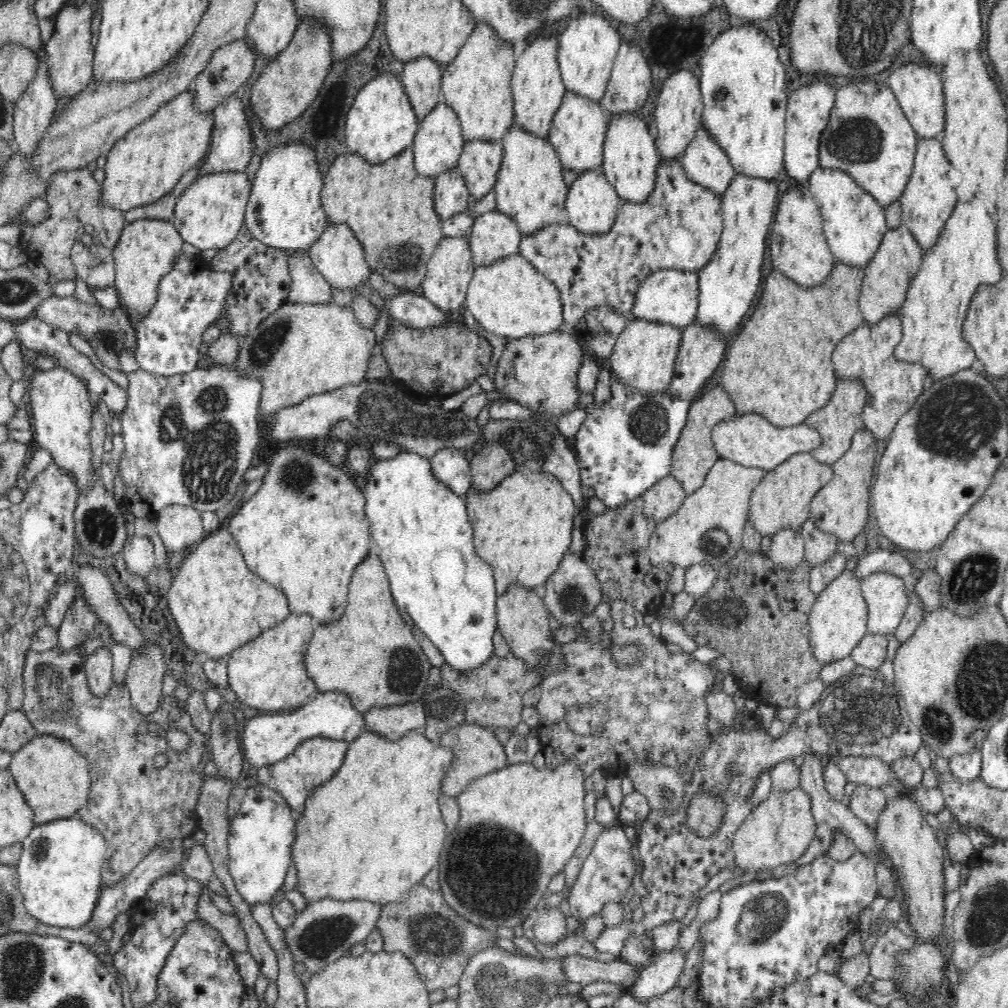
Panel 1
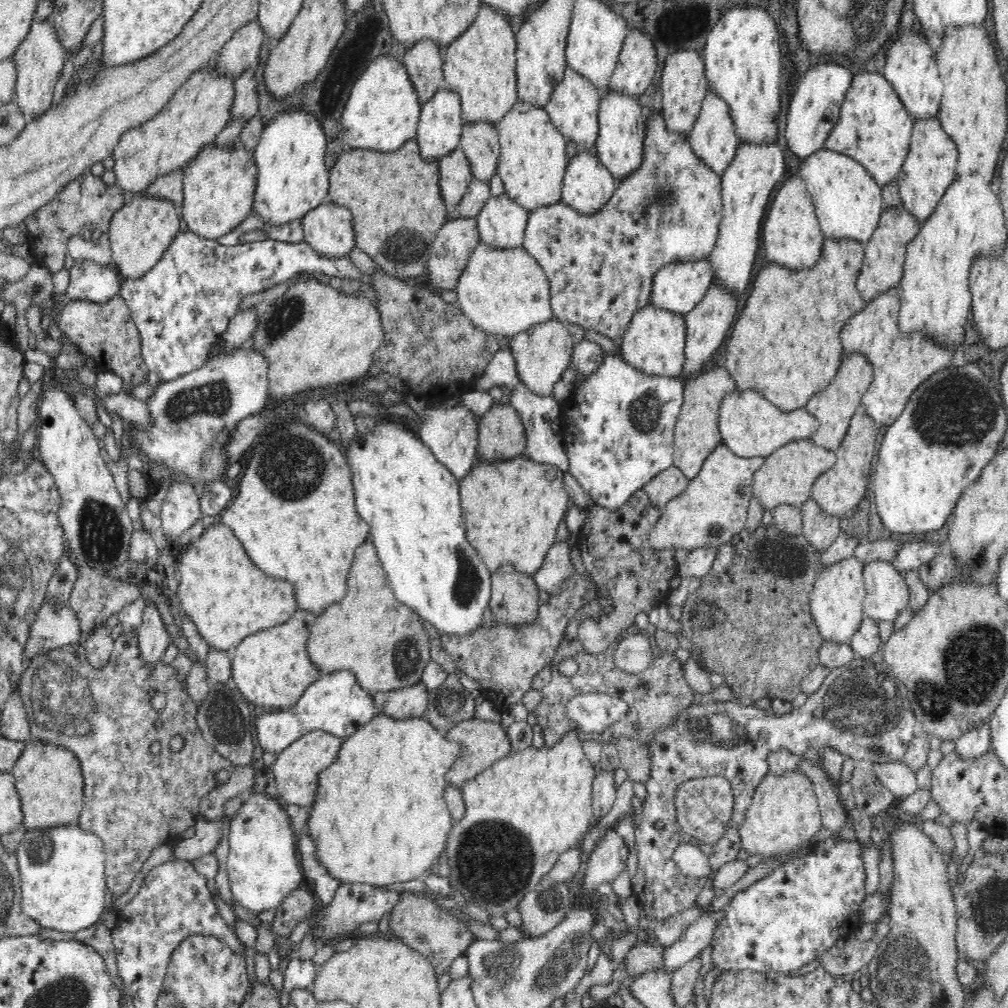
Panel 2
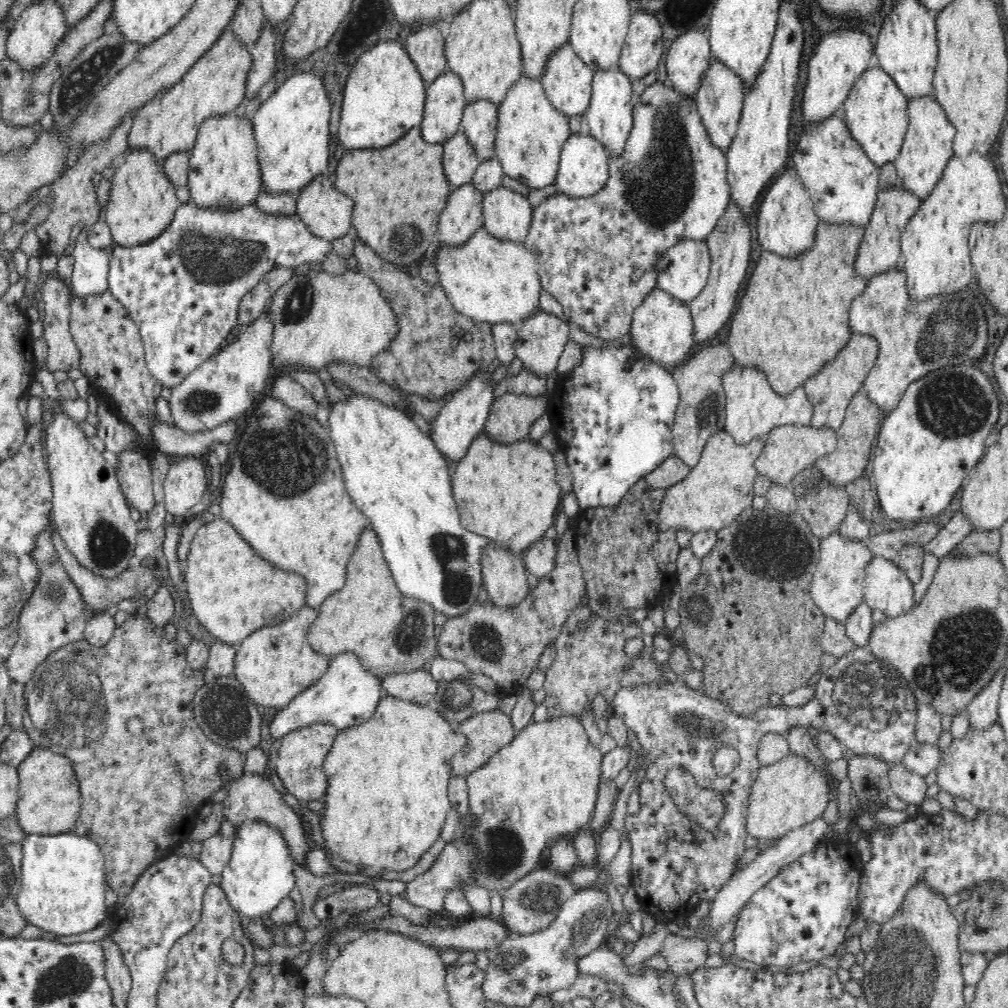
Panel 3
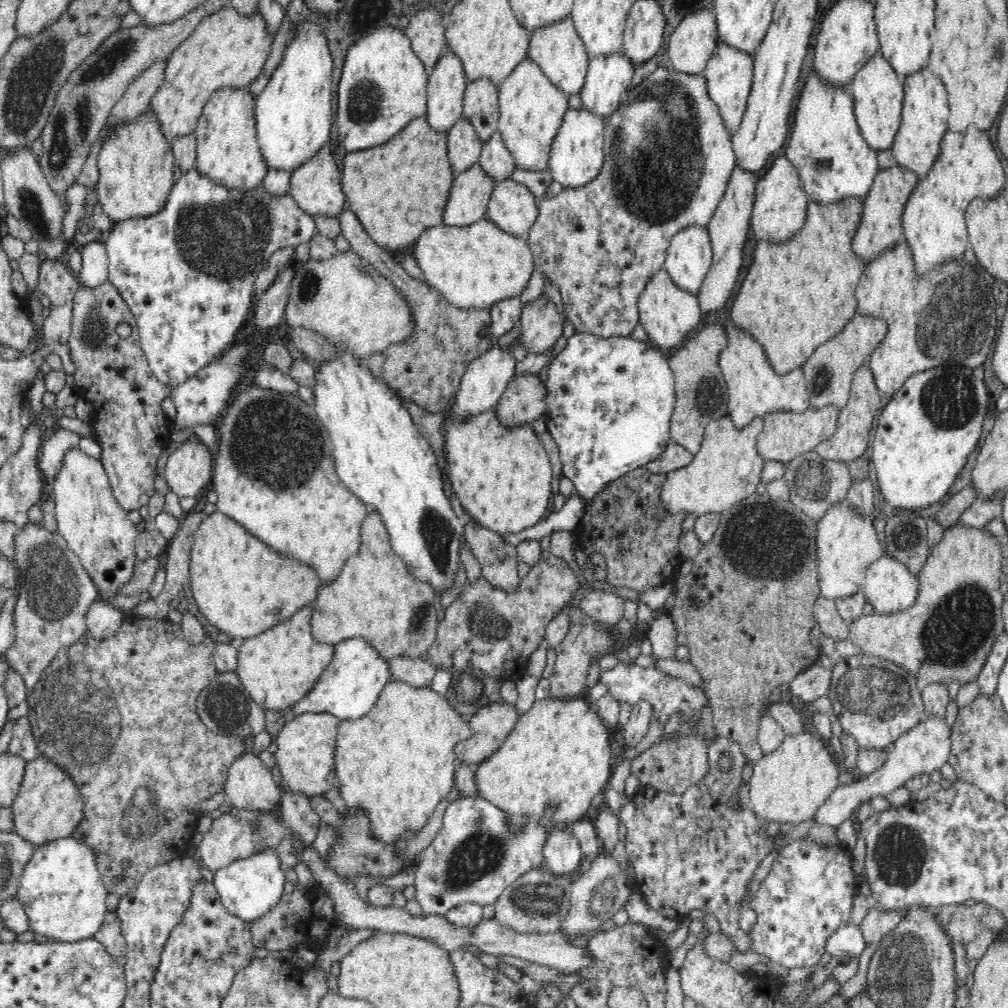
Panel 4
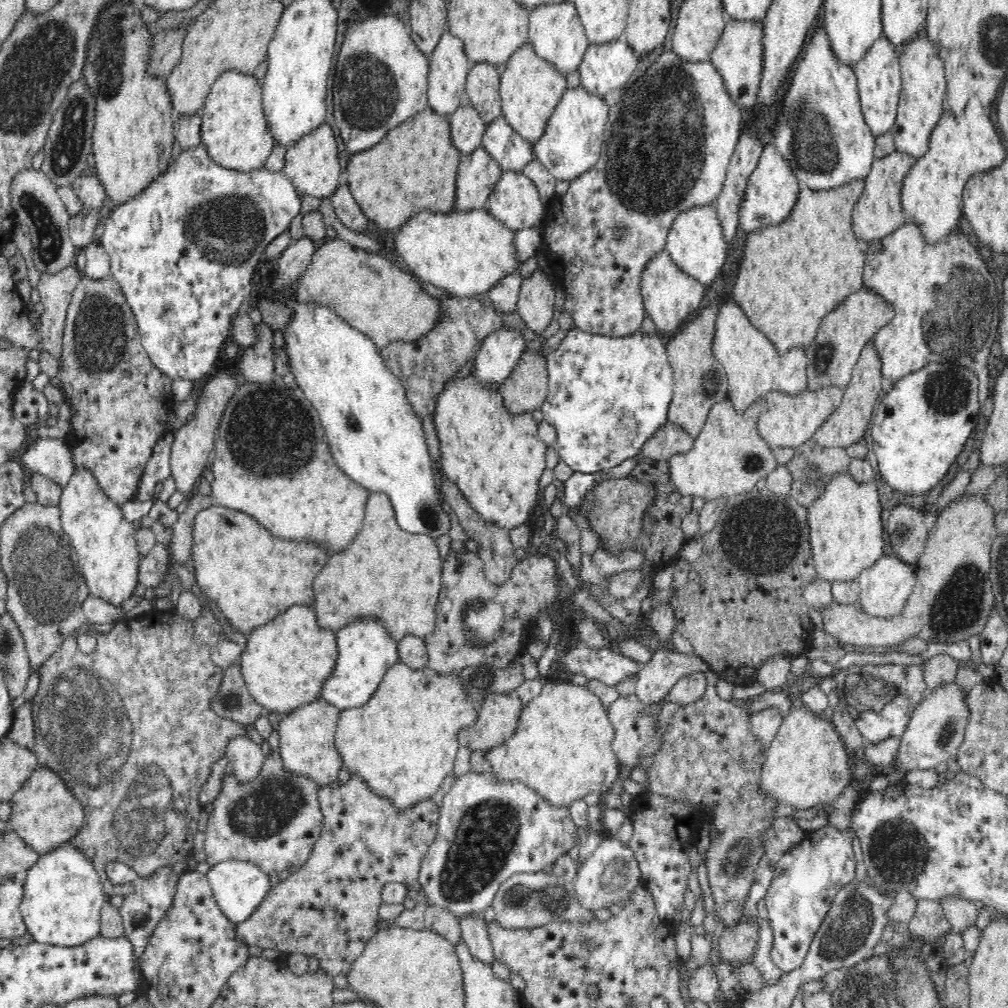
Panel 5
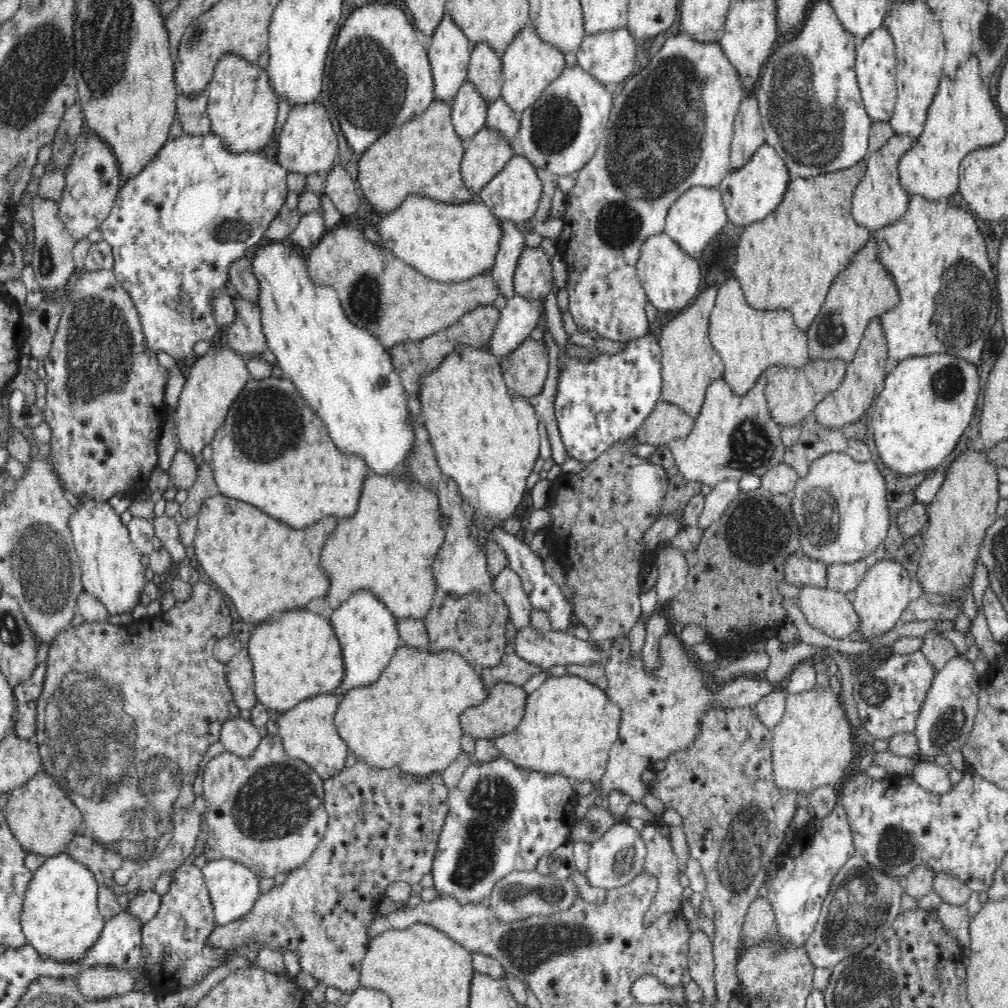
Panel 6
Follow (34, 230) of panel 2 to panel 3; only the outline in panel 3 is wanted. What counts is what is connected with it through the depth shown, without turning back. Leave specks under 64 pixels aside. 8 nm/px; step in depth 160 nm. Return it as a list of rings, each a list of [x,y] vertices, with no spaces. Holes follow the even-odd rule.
[[[128,112],[126,118],[120,122],[112,130],[112,134],[108,136],[108,140],[101,140],[84,150],[84,154],[76,161],[73,167],[68,168],[60,179],[52,183],[49,196],[53,200],[50,214],[36,226],[38,238],[48,248],[50,254],[54,254],[59,259],[64,255],[64,250],[68,248],[69,233],[72,228],[76,228],[76,224],[86,224],[91,226],[100,220],[100,210],[102,205],[98,203],[96,195],[96,187],[92,180],[96,172],[102,172],[104,168],[110,167],[110,163],[114,158],[128,150],[128,133],[133,123],[136,112]]]

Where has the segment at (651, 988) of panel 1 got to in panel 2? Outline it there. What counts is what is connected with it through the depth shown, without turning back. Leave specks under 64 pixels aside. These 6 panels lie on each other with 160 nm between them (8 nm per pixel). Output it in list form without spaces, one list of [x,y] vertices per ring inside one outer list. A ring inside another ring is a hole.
[[[723,908],[717,913],[702,912],[696,923],[692,923],[680,938],[667,946],[663,952],[665,972],[672,974],[684,967],[694,956],[711,944],[713,932],[719,927],[723,919]]]

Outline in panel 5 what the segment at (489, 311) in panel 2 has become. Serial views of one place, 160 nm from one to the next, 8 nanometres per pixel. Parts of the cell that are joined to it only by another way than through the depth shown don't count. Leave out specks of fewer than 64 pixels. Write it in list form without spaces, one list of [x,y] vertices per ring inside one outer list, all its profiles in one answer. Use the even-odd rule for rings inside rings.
[[[480,208],[468,212],[420,212],[408,218],[393,239],[396,252],[415,276],[459,299],[472,299],[488,293],[498,280],[520,268],[514,255],[515,233],[486,208]]]

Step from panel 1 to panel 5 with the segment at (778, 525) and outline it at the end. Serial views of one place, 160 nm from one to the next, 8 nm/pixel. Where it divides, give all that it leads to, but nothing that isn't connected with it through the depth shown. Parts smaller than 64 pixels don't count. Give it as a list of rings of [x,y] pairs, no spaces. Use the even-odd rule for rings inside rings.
[[[826,386],[820,390],[804,390],[798,394],[772,391],[764,397],[764,410],[760,413],[757,429],[759,435],[769,447],[797,448],[808,438],[813,438],[814,432],[828,420],[828,416],[840,406],[843,389],[839,386]]]

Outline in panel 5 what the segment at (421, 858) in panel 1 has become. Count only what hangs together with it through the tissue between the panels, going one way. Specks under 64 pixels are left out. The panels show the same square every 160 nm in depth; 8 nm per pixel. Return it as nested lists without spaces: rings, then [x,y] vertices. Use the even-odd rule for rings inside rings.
[[[398,660],[388,668],[376,692],[364,706],[340,711],[335,745],[348,773],[362,777],[372,792],[389,800],[397,810],[404,810],[424,798],[431,798],[440,788],[442,780],[453,771],[460,745],[458,733],[472,726],[477,716],[460,684],[459,674],[439,674],[429,666],[412,670]]]

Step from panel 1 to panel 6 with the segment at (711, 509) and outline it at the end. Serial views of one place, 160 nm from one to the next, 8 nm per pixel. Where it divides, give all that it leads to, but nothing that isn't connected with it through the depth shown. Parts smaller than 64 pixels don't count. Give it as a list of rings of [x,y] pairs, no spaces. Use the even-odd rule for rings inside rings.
[[[760,374],[756,384],[740,398],[724,378],[712,380],[711,386],[706,388],[692,432],[684,439],[670,440],[667,445],[686,480],[697,480],[712,488],[720,480],[739,481],[750,473],[762,476],[783,462],[785,446],[781,439],[782,426],[772,420],[765,395],[766,384],[765,374]]]

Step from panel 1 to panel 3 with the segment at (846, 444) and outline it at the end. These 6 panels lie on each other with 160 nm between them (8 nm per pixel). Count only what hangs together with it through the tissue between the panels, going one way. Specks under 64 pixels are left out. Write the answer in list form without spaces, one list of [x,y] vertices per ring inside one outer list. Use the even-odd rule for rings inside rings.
[[[852,333],[846,348],[842,348],[840,354],[832,362],[824,364],[816,372],[816,376],[812,376],[804,382],[808,400],[811,401],[813,406],[811,426],[814,428],[831,428],[837,433],[838,428],[844,422],[846,410],[852,396],[864,389],[866,377],[868,372],[872,370],[874,362],[876,362],[878,351],[878,343],[873,336]]]

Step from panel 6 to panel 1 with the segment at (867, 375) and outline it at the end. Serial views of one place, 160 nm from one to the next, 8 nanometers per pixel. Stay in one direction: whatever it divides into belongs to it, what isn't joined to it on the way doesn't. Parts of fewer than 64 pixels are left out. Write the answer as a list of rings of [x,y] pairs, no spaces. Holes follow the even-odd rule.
[[[861,427],[852,438],[848,452],[832,465],[833,475],[814,496],[809,508],[811,518],[818,530],[830,533],[842,542],[852,542],[856,536],[867,530],[870,478],[874,474],[874,464],[878,456],[877,439]]]

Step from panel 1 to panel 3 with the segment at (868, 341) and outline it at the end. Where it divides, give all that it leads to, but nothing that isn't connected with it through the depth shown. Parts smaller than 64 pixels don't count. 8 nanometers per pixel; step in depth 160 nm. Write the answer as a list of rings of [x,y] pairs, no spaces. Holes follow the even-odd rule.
[[[901,265],[872,276],[866,284],[864,293],[852,301],[850,330],[851,334],[867,334],[877,340],[877,359],[868,372],[863,390],[883,413],[896,408],[911,382],[940,368],[962,364],[972,368],[972,358],[984,354],[988,330],[986,314],[982,310],[984,295],[978,290],[932,296],[924,302],[914,302],[910,300],[906,274]]]

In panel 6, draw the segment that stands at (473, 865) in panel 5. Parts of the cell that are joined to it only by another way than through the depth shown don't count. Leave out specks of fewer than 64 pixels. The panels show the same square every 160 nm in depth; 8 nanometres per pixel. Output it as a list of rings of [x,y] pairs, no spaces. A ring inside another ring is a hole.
[[[498,755],[488,762],[475,761],[448,793],[446,815],[431,866],[432,880],[439,896],[451,896],[462,904],[481,903],[491,896],[496,882],[514,870],[536,869],[540,858],[559,846],[571,843],[571,829],[576,824],[574,780],[557,773],[548,775],[526,771]]]

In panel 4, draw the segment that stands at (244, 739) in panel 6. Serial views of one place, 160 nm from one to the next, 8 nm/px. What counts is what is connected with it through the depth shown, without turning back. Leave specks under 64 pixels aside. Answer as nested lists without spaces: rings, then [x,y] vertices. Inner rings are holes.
[[[252,751],[238,756],[230,765],[225,792],[231,806],[240,810],[272,812],[280,802],[271,770]]]

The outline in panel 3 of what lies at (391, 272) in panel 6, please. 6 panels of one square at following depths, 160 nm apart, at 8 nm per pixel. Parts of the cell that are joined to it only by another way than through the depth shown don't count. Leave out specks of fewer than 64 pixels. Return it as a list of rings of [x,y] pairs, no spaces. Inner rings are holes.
[[[347,268],[346,272],[341,275],[332,275],[324,270],[321,271],[308,271],[304,275],[293,275],[286,284],[283,284],[267,305],[267,313],[269,319],[273,324],[273,337],[271,344],[271,364],[274,368],[275,373],[284,373],[288,368],[299,367],[308,368],[308,370],[322,370],[326,368],[328,364],[332,362],[346,362],[348,364],[356,364],[358,366],[369,365],[373,356],[376,356],[379,352],[382,352],[390,343],[391,340],[398,334],[399,326],[397,325],[397,318],[395,312],[392,310],[391,304],[387,302],[387,299],[382,296],[380,289],[374,284],[372,280],[363,271],[353,271]]]

